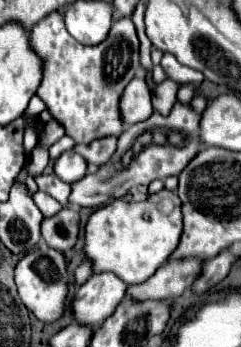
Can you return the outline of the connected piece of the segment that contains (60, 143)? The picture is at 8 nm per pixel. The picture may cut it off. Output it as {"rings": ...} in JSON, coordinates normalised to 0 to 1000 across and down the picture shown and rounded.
{"rings":[[[274,389],[257,395],[257,401],[241,401],[216,424],[207,424],[207,458],[224,464],[224,458],[241,458],[241,447],[249,441],[266,441],[266,435],[282,435],[282,429],[299,429],[315,412],[299,412],[299,401],[282,401]]]}

